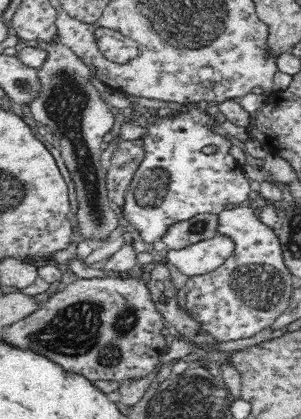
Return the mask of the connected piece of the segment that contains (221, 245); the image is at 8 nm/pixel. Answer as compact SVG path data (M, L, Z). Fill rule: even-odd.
M224 236L205 239L177 250L165 250L165 261L188 278L206 275L220 267L234 249L234 242Z

